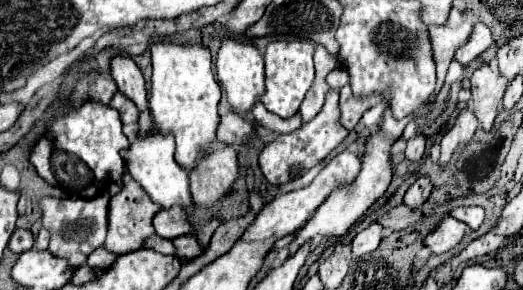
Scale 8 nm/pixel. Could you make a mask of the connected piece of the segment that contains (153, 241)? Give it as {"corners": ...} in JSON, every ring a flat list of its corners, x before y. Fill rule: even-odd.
{"corners":[[158,234,148,238,146,240,146,246,148,250,154,250,154,252,160,252,160,254,174,254,174,246,172,246,172,240,166,240,166,238,160,238]]}

